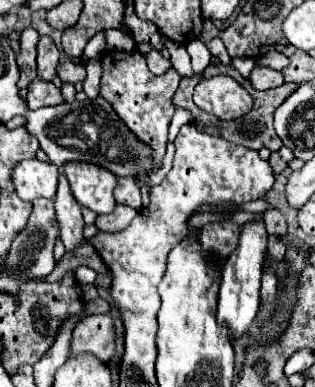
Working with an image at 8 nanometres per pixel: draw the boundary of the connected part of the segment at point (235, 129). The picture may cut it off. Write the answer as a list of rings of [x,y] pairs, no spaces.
[[[242,77],[242,87],[246,91],[250,91],[252,99],[254,99],[254,107],[250,113],[246,113],[244,117],[240,119],[234,119],[234,121],[220,121],[216,117],[194,117],[194,127],[202,133],[208,133],[208,135],[218,135],[230,143],[236,143],[236,145],[244,145],[248,149],[260,149],[260,147],[266,147],[270,151],[278,151],[282,147],[282,141],[278,139],[274,127],[272,127],[272,115],[276,111],[276,107],[282,103],[282,99],[286,99],[286,95],[290,95],[290,91],[294,91],[294,87],[298,87],[298,83],[284,83],[276,89],[268,89],[268,91],[258,91],[252,87],[252,83],[248,79]]]

